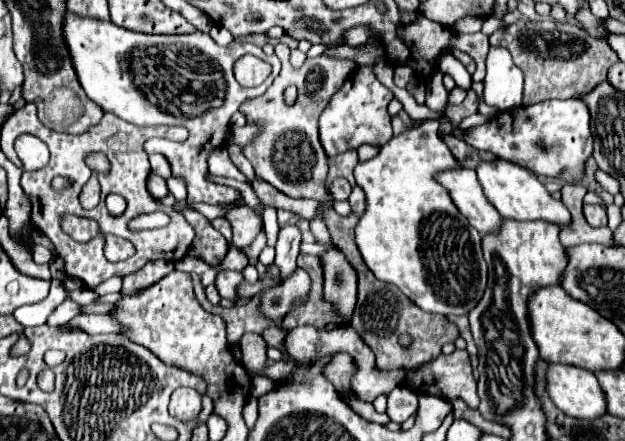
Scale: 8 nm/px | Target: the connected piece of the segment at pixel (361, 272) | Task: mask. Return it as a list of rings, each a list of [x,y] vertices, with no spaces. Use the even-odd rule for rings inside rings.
[[[324,209],[322,211],[322,219],[330,231],[330,239],[334,241],[334,245],[344,251],[346,259],[350,261],[350,265],[356,269],[358,273],[358,303],[352,315],[350,325],[360,333],[360,337],[372,347],[372,351],[376,353],[376,365],[380,369],[416,369],[416,367],[424,367],[424,363],[430,363],[432,359],[436,359],[436,355],[442,353],[442,345],[446,343],[454,343],[458,339],[458,327],[444,315],[432,315],[432,313],[424,313],[420,311],[420,307],[416,307],[410,299],[406,299],[406,295],[402,295],[400,289],[396,289],[396,285],[390,283],[382,283],[378,281],[372,271],[364,265],[360,251],[354,243],[354,227],[358,223],[356,215],[348,215],[342,217],[338,215],[334,209]],[[400,333],[410,333],[414,337],[414,343],[410,349],[402,349],[398,345],[398,335]]]

